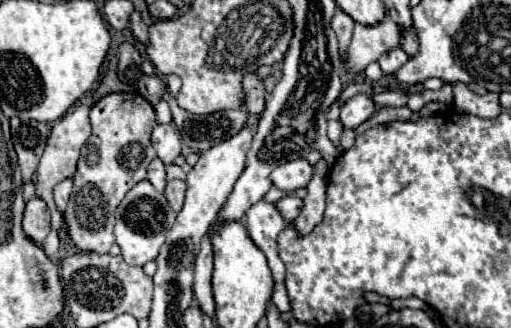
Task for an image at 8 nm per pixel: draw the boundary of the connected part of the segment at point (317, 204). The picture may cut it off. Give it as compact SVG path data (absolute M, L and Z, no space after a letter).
M320 159L316 163L316 173L312 177L312 181L308 183L308 195L304 199L304 209L300 211L300 215L294 221L294 227L298 229L298 233L302 233L302 237L310 235L310 231L322 223L324 211L326 211L326 181L328 181L328 173L330 167L324 159Z

